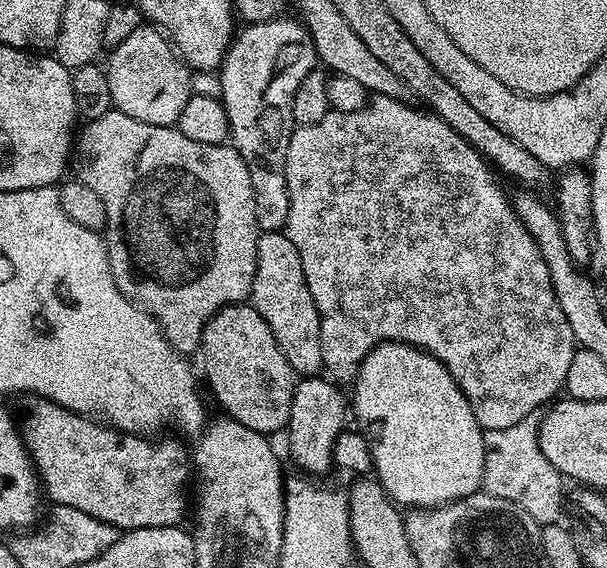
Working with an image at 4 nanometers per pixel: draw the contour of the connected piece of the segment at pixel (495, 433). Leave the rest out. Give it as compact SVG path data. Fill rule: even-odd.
M544 407L530 414L507 429L488 430L484 433L483 492L518 503L541 526L557 522L562 511L562 485L564 478L554 469L540 450L540 422L545 419Z

